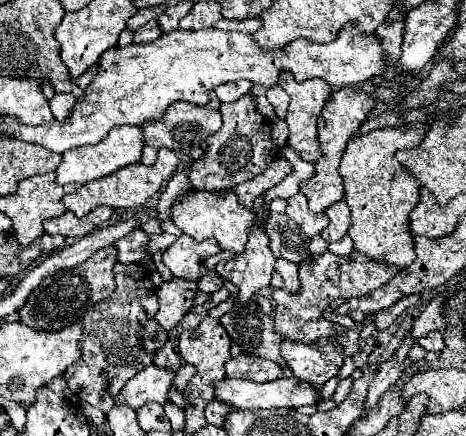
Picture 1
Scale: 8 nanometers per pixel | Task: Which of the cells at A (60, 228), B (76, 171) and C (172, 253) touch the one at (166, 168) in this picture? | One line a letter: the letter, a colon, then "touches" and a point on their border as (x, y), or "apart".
A: touches (91, 211)
B: touches (108, 174)
C: apart

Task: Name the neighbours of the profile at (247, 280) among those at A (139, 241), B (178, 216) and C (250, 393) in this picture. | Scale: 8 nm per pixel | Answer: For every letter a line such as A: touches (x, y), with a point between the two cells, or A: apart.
A: apart
B: touches (247, 241)
C: apart

